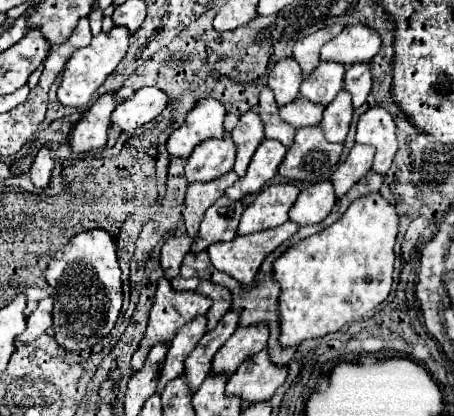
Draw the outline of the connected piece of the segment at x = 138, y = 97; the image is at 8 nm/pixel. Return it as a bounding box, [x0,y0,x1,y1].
[112,87,170,131]

